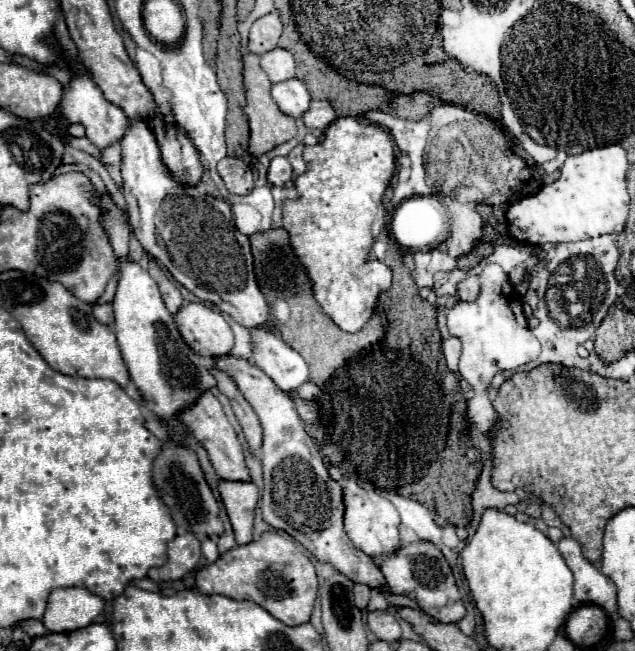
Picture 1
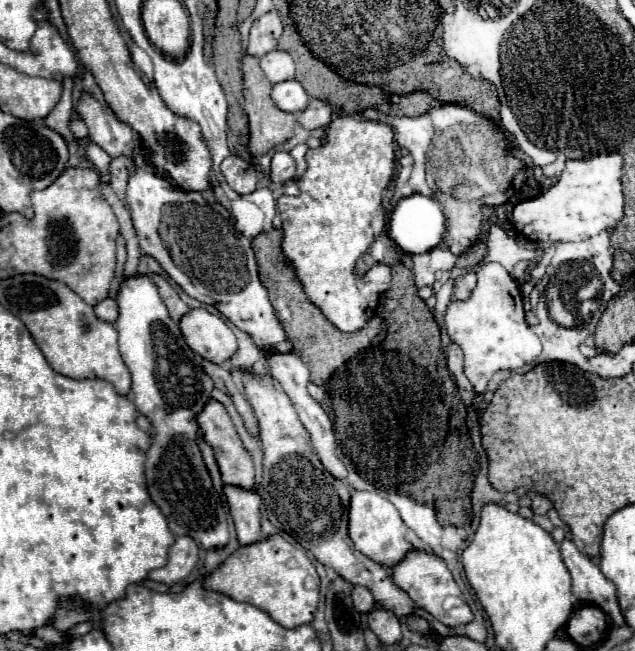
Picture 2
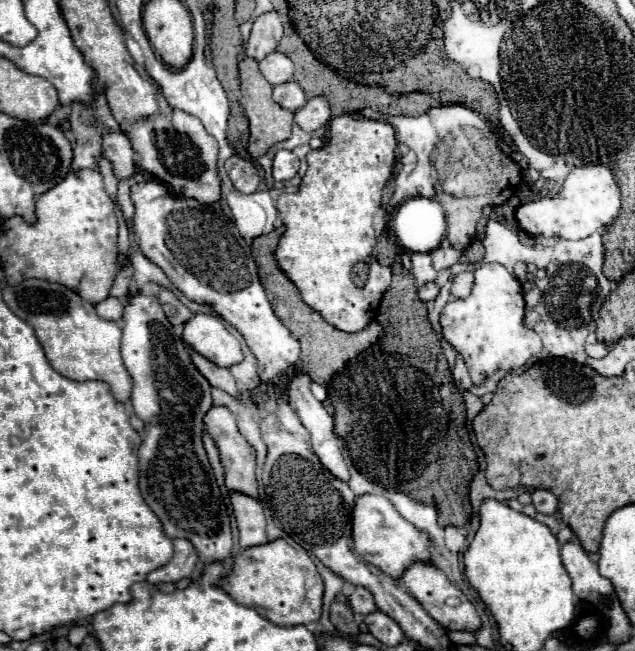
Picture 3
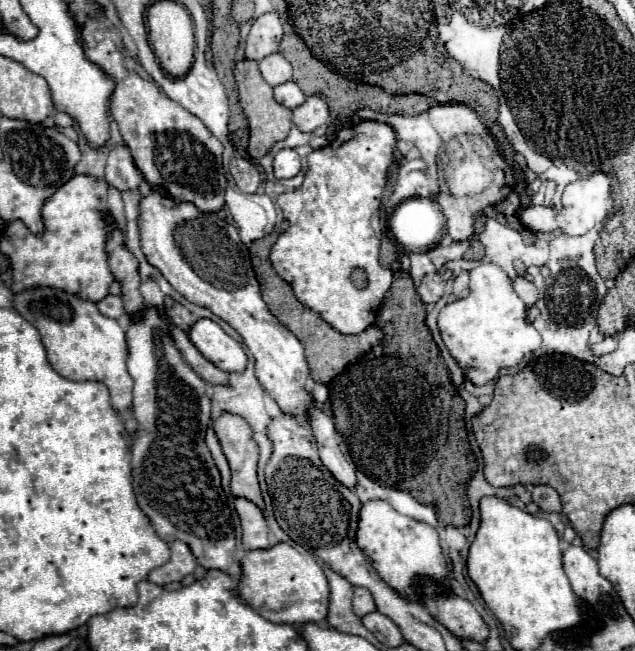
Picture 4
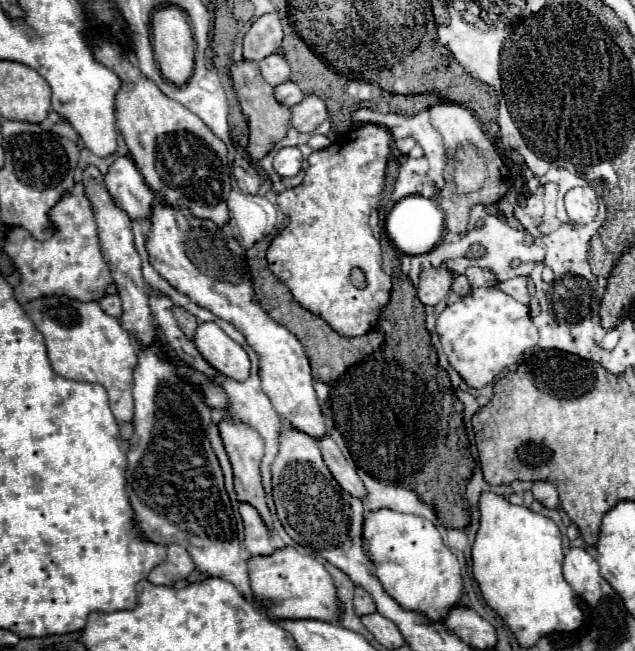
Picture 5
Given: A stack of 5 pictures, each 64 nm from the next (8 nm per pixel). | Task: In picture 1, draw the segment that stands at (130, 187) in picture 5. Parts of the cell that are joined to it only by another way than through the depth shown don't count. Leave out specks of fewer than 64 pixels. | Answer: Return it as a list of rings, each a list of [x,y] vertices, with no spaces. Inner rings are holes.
[[[90,76],[72,78],[70,86],[64,90],[58,112],[64,116],[68,126],[74,122],[84,124],[86,138],[90,138],[102,150],[110,148],[114,142],[120,142],[120,136],[124,136],[124,128],[128,128],[128,118],[124,116],[124,112],[104,98],[104,94],[100,92],[100,88],[94,84]]]

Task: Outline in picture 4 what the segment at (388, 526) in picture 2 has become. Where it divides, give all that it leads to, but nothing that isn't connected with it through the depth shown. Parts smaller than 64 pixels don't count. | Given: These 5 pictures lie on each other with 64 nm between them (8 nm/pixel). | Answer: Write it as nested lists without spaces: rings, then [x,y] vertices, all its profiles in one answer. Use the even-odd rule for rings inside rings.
[[[372,500],[362,506],[356,542],[368,556],[380,578],[394,592],[400,592],[400,596],[408,600],[420,604],[420,596],[416,596],[416,588],[412,588],[412,580],[416,580],[416,576],[432,576],[432,580],[440,580],[440,584],[448,584],[450,588],[452,562],[440,546],[438,532],[430,524],[412,520],[410,516],[396,512],[384,500]]]

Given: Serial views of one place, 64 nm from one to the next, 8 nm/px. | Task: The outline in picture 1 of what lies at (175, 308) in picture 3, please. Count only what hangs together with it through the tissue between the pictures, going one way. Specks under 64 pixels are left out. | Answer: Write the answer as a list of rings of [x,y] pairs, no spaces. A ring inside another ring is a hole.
[[[150,258],[150,266],[148,266],[148,272],[150,276],[156,280],[158,288],[160,288],[160,294],[162,294],[162,300],[166,304],[166,308],[170,310],[170,314],[176,314],[182,306],[184,306],[184,298],[180,294],[180,290],[176,288],[176,284],[168,278],[168,274]]]

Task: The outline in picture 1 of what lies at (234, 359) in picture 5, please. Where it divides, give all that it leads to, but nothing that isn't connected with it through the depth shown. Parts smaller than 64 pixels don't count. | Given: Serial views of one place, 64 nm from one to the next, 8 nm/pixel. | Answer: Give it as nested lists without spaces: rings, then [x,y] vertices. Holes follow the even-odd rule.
[[[186,304],[174,316],[184,342],[200,356],[226,356],[234,346],[234,334],[220,312],[204,304]]]

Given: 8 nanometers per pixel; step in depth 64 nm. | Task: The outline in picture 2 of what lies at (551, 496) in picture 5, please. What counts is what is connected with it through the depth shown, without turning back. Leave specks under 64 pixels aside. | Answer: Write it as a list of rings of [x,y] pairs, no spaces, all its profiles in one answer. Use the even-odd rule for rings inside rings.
[[[536,494],[530,508],[534,510],[534,514],[546,514],[552,508],[552,500],[548,496],[544,496],[544,494]]]

